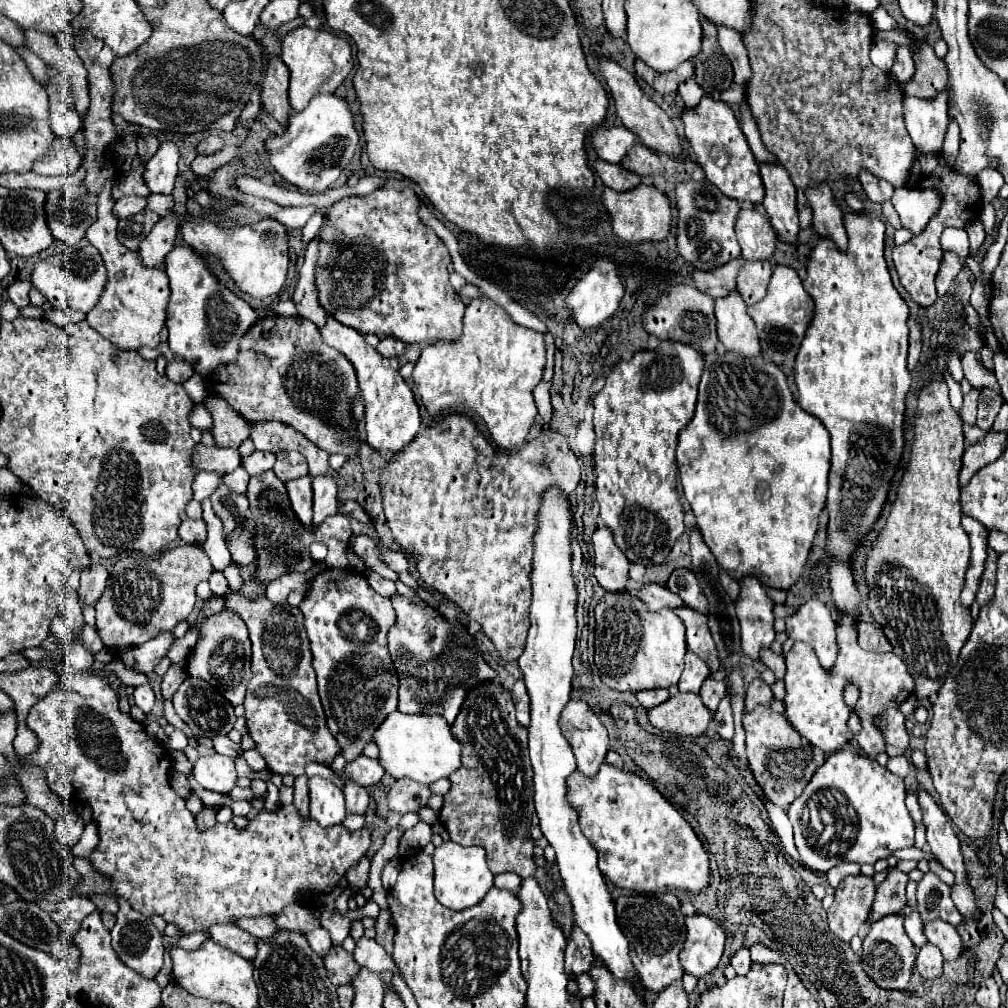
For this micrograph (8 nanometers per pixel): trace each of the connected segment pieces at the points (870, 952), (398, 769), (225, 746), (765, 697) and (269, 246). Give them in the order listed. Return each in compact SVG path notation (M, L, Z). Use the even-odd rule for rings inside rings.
M893 913L887 917L881 917L875 921L863 939L863 955L861 955L861 965L865 973L881 987L881 989L905 989L909 983L909 977L913 973L917 949L907 937L903 929L903 915Z
M389 713L373 733L373 743L379 747L379 761L387 775L393 779L409 777L419 783L433 783L441 777L449 777L461 767L461 743L451 735L451 727L439 715L405 715Z
M215 737L213 747L215 747L215 751L217 751L217 753L227 755L227 757L231 757L233 761L235 761L235 759L237 759L237 757L243 753L239 745L235 745L233 741L229 741L229 737Z
M755 679L747 685L745 709L755 709L757 705L771 705L771 703L773 703L773 693L765 681Z
M191 217L189 221L183 223L181 235L183 241L197 253L217 257L223 269L229 273L231 281L253 299L275 297L281 291L289 267L289 245L285 225L281 225L279 221L263 219L251 225L225 229L209 219Z

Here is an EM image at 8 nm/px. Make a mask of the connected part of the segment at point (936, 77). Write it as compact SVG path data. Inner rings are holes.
M907 29L875 31L875 39L887 39L911 49L911 55L915 61L915 75L913 75L913 81L901 85L905 95L919 97L919 99L933 99L937 93L945 89L947 71L943 71L943 59L937 59L933 47L927 45L923 39L917 39Z

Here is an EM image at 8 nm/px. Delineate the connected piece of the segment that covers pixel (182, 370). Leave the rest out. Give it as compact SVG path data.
M173 359L167 363L167 369L165 369L165 375L171 379L171 381L177 381L177 383L185 383L191 375L193 375L193 367L187 365L185 361L181 359Z

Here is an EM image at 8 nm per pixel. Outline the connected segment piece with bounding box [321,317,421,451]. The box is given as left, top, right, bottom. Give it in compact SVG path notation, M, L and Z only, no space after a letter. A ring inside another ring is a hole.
M327 317L327 325L321 329L323 341L343 353L355 373L359 383L359 393L363 395L365 403L365 433L367 433L367 445L375 451L397 451L403 449L421 429L421 415L415 401L415 395L407 381L401 377L397 369L391 369L389 359L381 357L373 347L365 343L365 337L341 323L337 323L333 317Z

